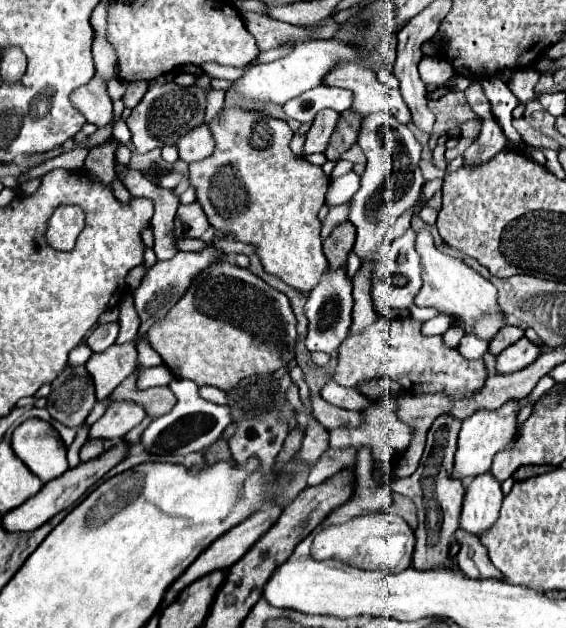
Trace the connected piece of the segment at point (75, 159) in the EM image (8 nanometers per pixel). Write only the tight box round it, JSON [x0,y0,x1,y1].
[29,147,89,179]

